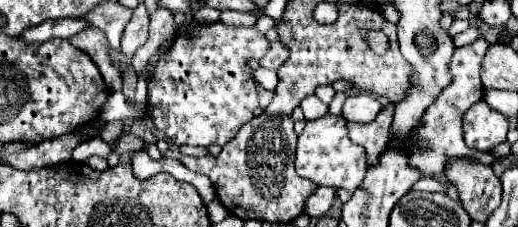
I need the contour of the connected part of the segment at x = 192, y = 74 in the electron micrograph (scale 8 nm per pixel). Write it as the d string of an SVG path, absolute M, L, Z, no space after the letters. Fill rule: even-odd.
M220 22L210 24L210 26L188 26L188 28L180 28L180 30L178 30L178 36L176 36L176 40L174 40L174 44L172 44L172 48L168 50L166 56L162 56L162 58L158 60L156 70L154 70L152 78L150 78L150 96L148 96L148 100L146 100L146 112L148 112L150 120L154 122L154 126L156 126L158 130L162 130L162 132L166 134L166 138L168 138L170 144L178 144L178 146L182 146L182 144L188 144L188 146L212 146L212 144L218 144L218 146L224 146L224 144L230 142L230 140L238 134L238 130L256 114L256 108L258 108L258 94L256 94L256 88L254 88L254 80L252 80L252 76L250 76L250 70L252 70L252 68L246 64L246 58L258 60L258 58L262 58L262 56L266 54L266 50L268 50L268 44L266 44L264 34L258 32L258 30L254 30L254 28L226 28L226 26L222 26Z

